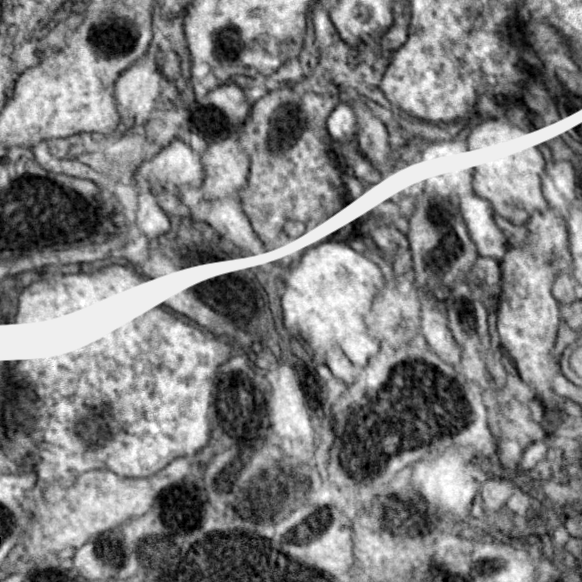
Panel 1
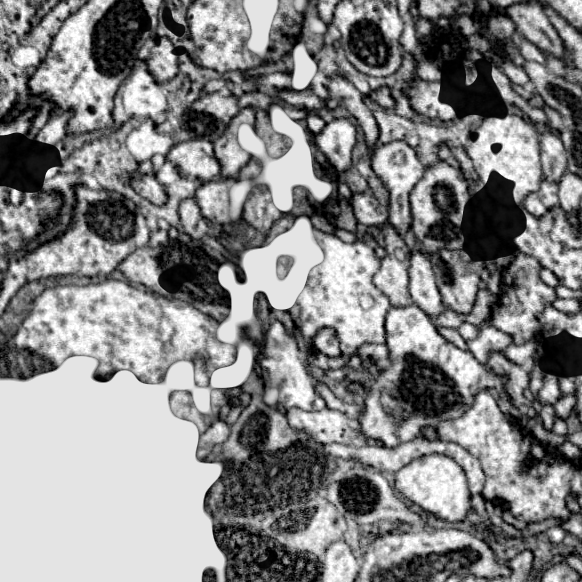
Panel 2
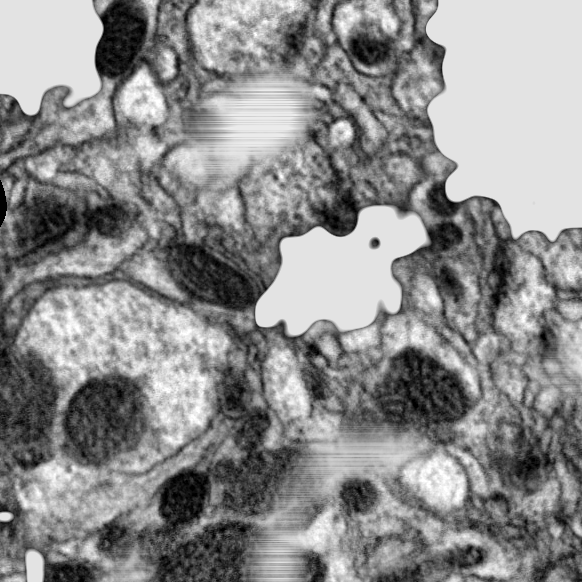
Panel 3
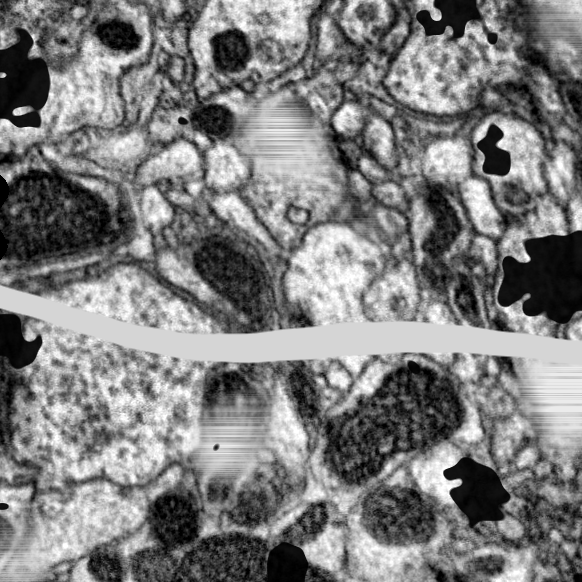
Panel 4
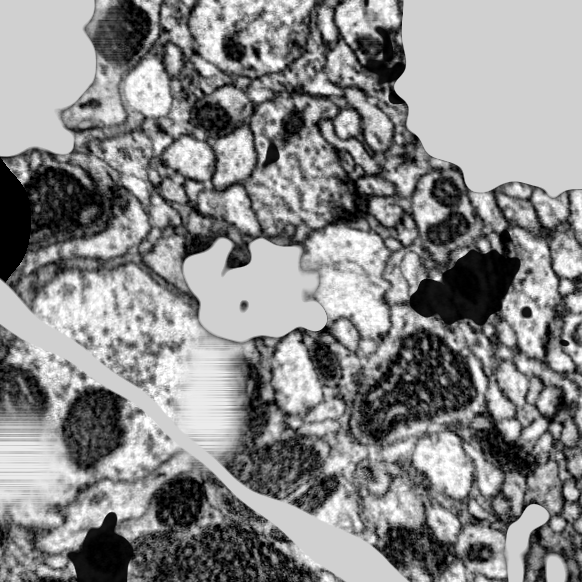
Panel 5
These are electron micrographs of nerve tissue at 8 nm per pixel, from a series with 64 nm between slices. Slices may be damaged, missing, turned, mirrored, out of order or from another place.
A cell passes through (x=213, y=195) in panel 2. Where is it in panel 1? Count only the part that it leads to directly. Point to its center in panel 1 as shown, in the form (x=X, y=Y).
(x=226, y=216)

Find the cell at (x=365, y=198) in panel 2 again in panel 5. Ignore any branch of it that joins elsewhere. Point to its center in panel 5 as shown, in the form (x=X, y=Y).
(x=385, y=210)

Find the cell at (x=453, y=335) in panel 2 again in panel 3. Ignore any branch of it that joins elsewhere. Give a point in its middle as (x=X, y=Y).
(x=456, y=340)

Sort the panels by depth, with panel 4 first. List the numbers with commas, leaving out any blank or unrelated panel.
4, 1, 5, 3, 2

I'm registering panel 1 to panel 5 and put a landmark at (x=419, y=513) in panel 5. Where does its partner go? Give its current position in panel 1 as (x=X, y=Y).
(x=416, y=541)

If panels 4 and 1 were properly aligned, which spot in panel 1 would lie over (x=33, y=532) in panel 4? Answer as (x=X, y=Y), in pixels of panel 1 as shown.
(x=36, y=519)

